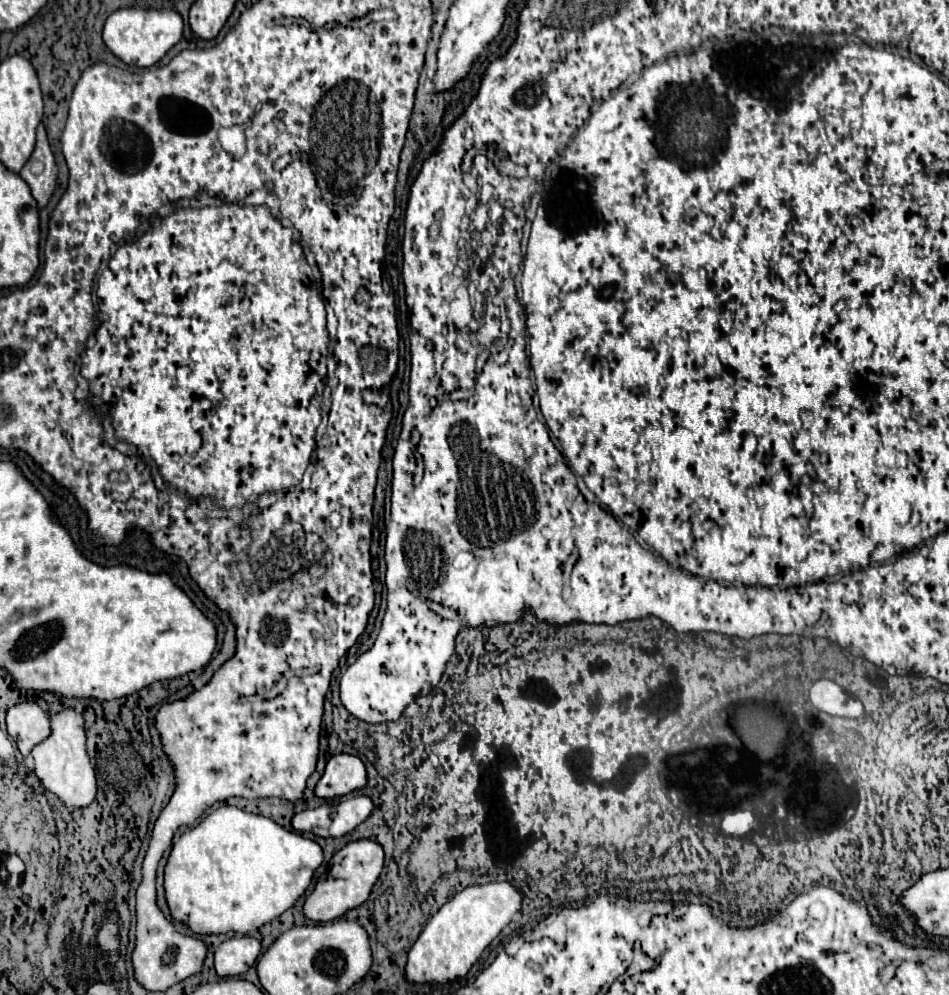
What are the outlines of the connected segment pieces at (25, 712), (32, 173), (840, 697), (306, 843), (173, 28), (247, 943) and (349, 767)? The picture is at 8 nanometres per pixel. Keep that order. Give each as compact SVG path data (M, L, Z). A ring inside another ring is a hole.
M25 700L7 710L7 732L19 752L27 756L35 744L49 736L49 718L37 702Z
M43 124L37 126L35 150L33 150L31 158L27 160L27 164L21 168L19 176L29 184L31 194L37 200L39 208L45 208L55 190L55 184L57 184L57 164L55 164L51 148L49 148Z
M817 680L811 686L811 704L831 716L861 718L865 714L863 704L857 698L849 696L833 680Z
M221 806L217 808L215 812L211 812L209 816L205 816L195 828L187 830L179 842L173 846L171 854L169 854L169 860L167 860L167 866L165 866L165 896L167 896L167 904L169 904L169 910L173 914L175 920L181 920L185 922L193 932L197 934L225 934L225 932L239 932L239 934L247 934L251 930L257 930L261 928L263 924L275 920L277 916L281 916L285 910L293 908L295 902L305 894L305 890L309 888L311 884L311 878L315 874L315 870L321 866L323 862L323 850L321 846L311 840L311 838L305 838L297 832L289 832L285 830L283 826L279 826L277 822L273 822L271 818L267 816L261 816L261 814L251 814L251 812L243 812L235 806Z
M119 8L113 12L103 28L103 40L107 48L131 66L153 66L159 62L167 50L171 50L183 36L183 18L175 10L159 8Z
M233 936L215 952L215 970L219 976L245 974L259 958L261 942L251 936Z
M337 754L327 762L325 772L317 782L315 794L319 798L345 796L353 790L365 788L365 784L367 784L365 764L357 756Z

